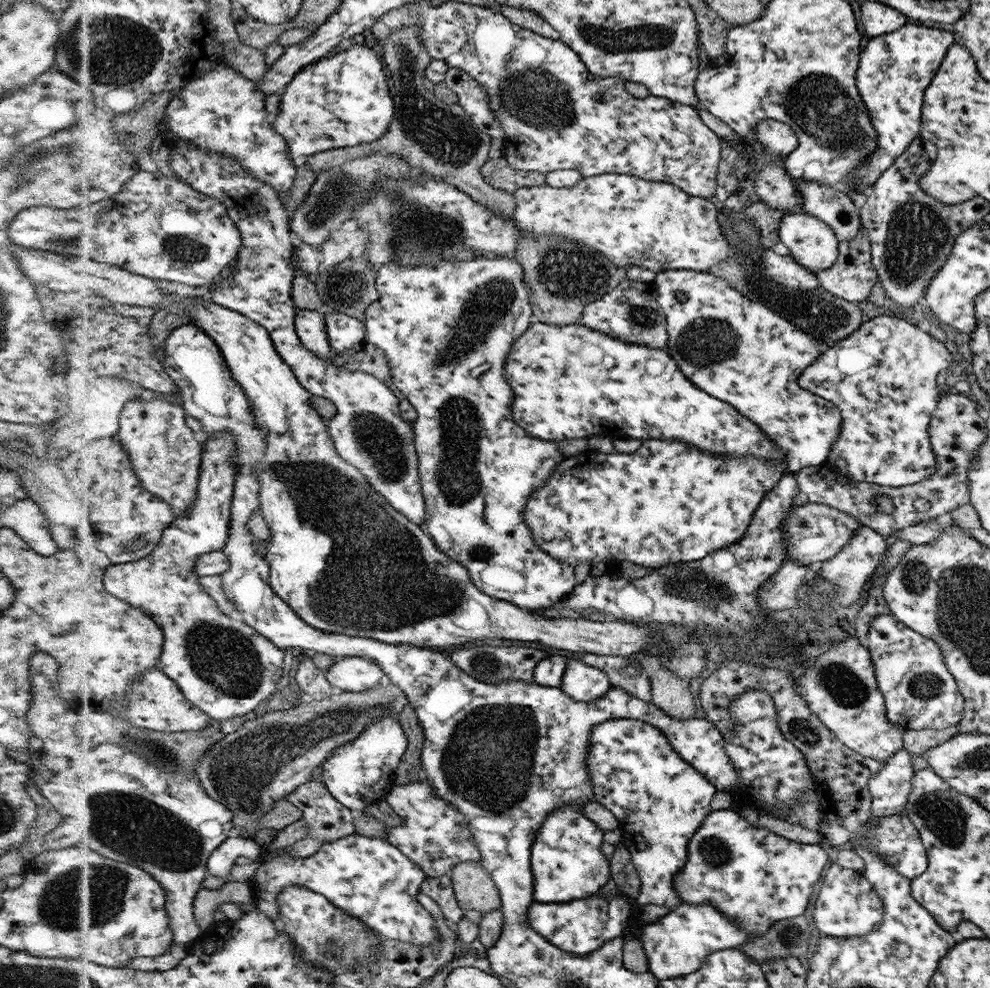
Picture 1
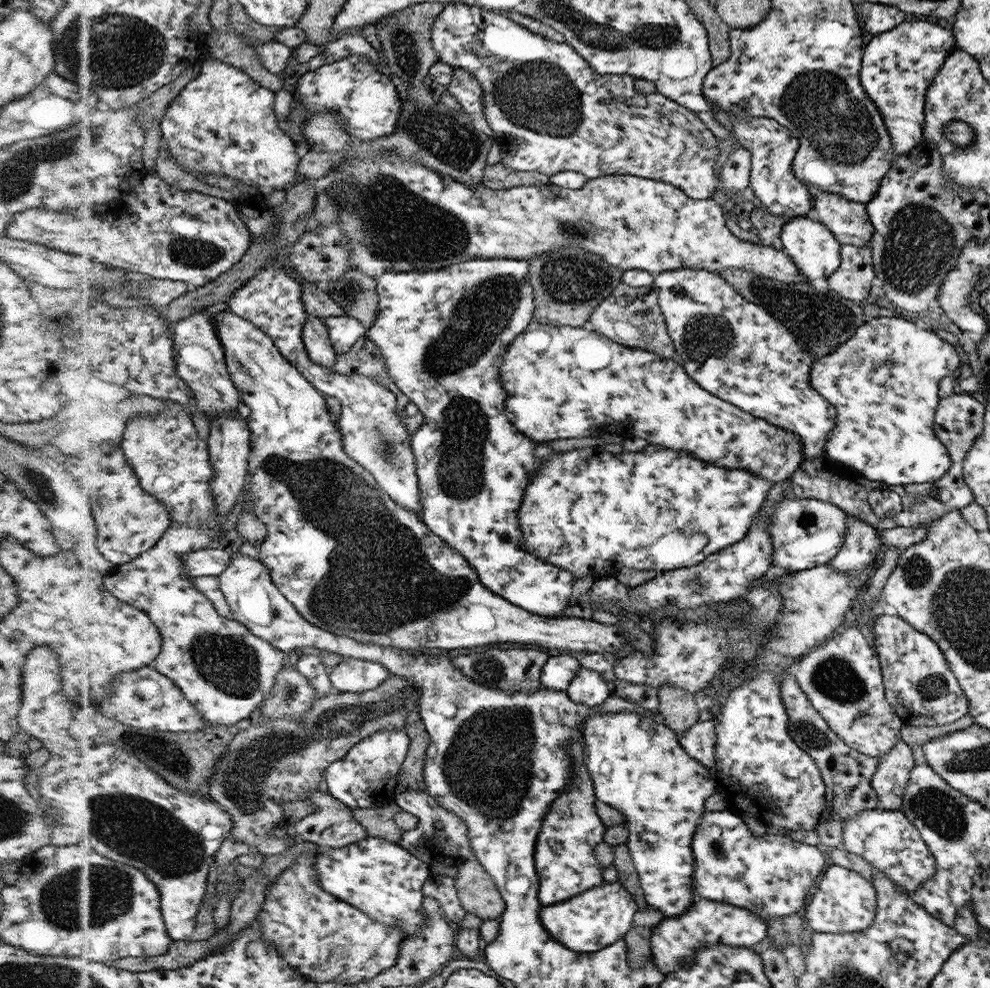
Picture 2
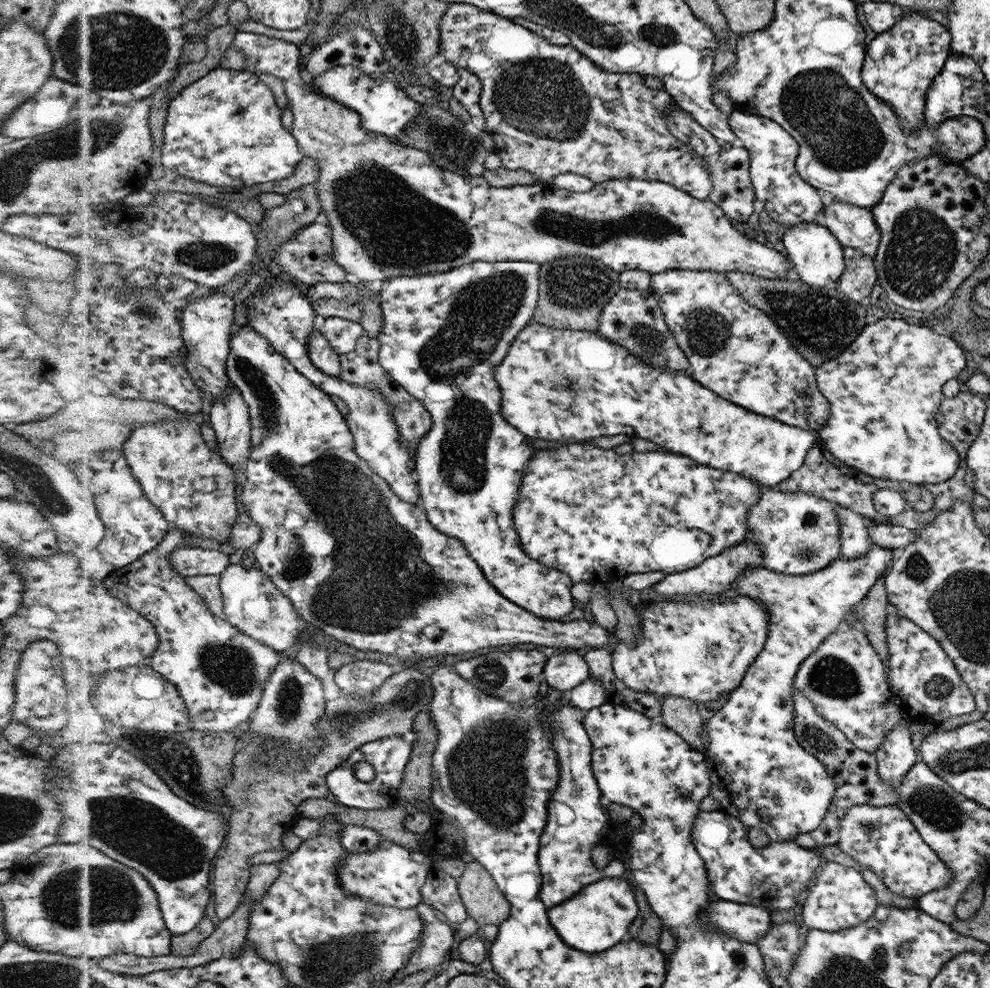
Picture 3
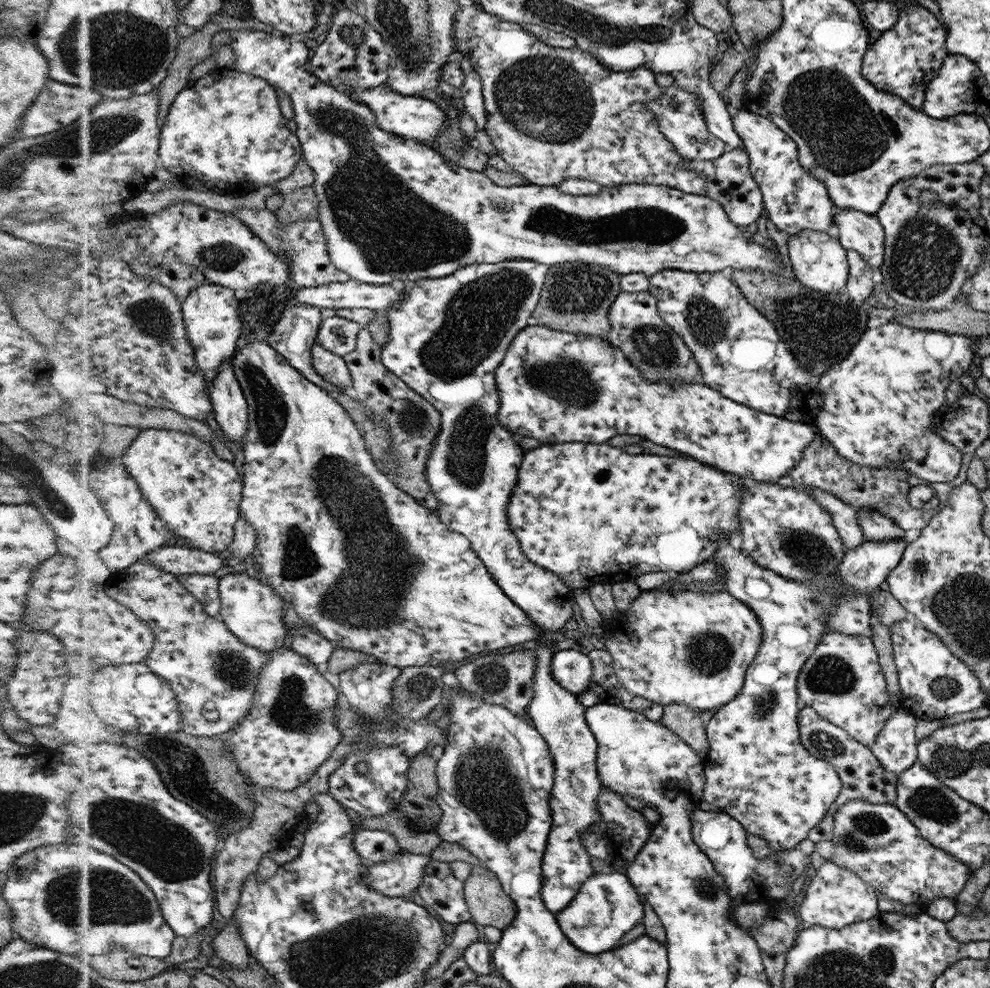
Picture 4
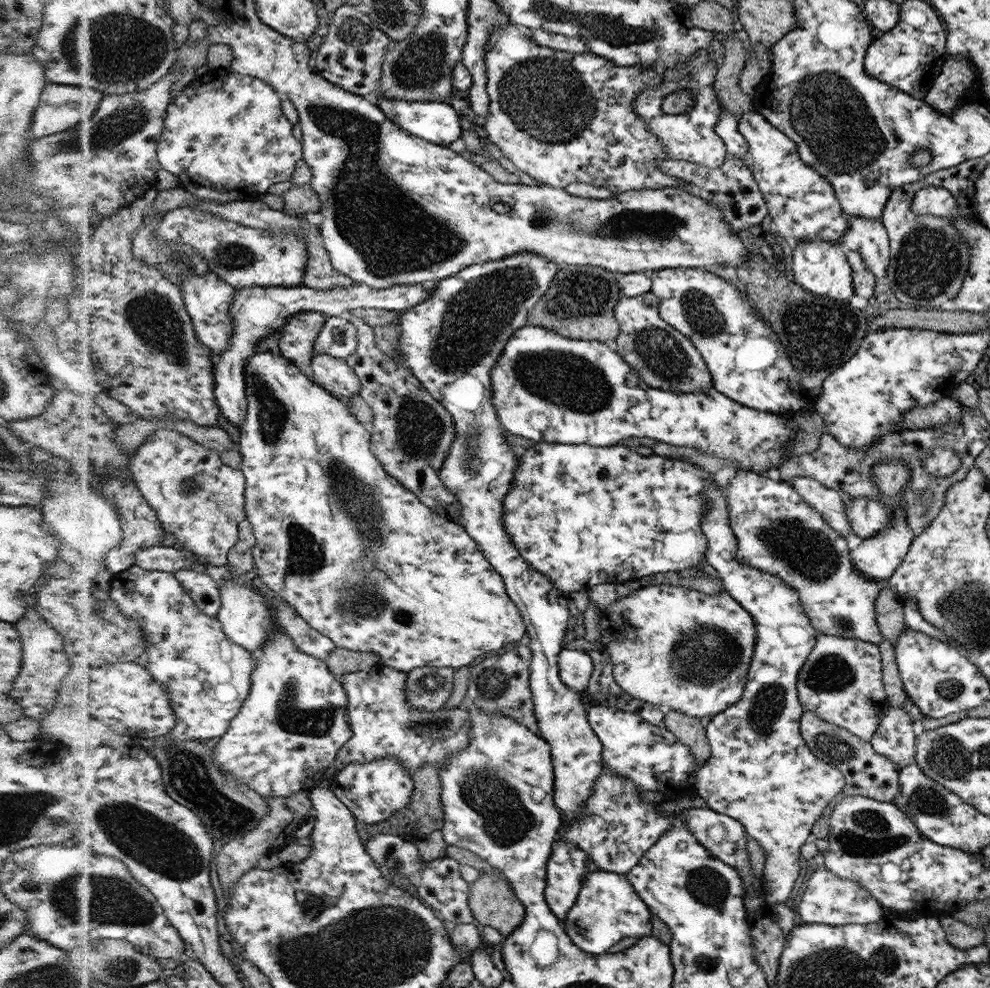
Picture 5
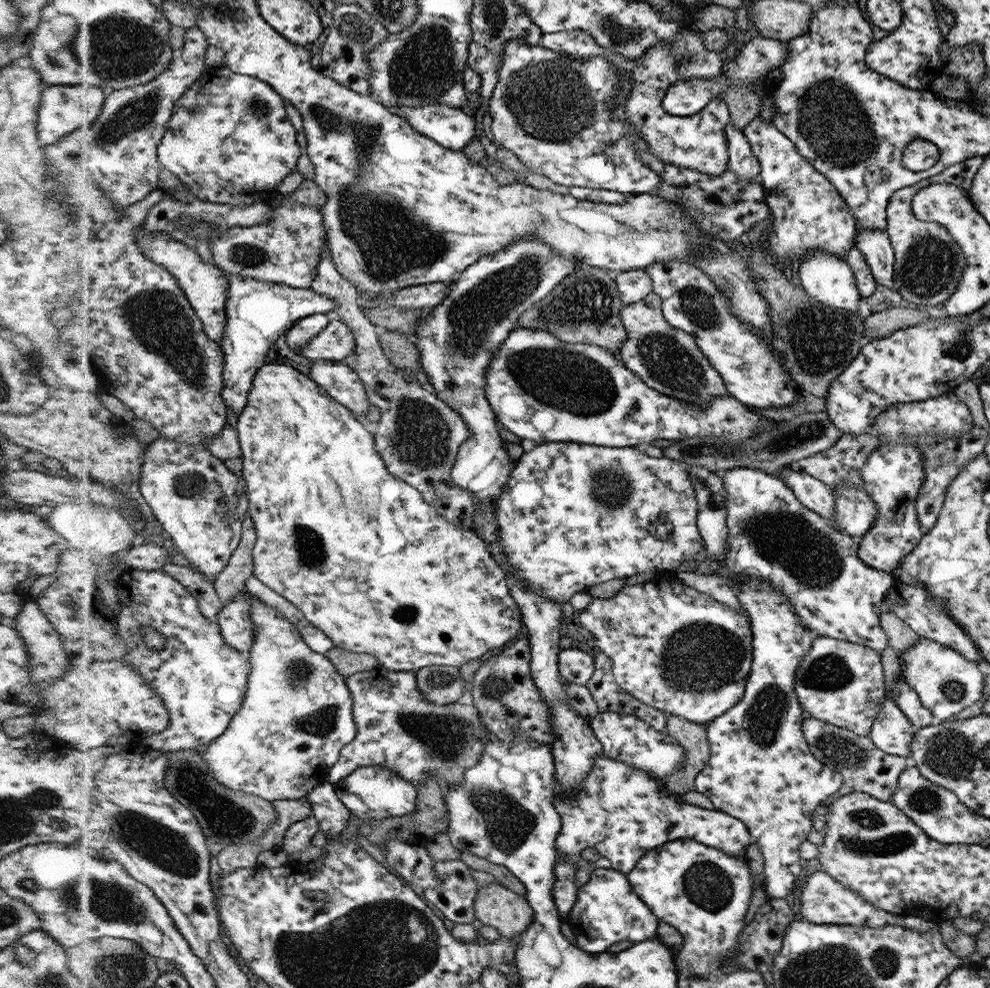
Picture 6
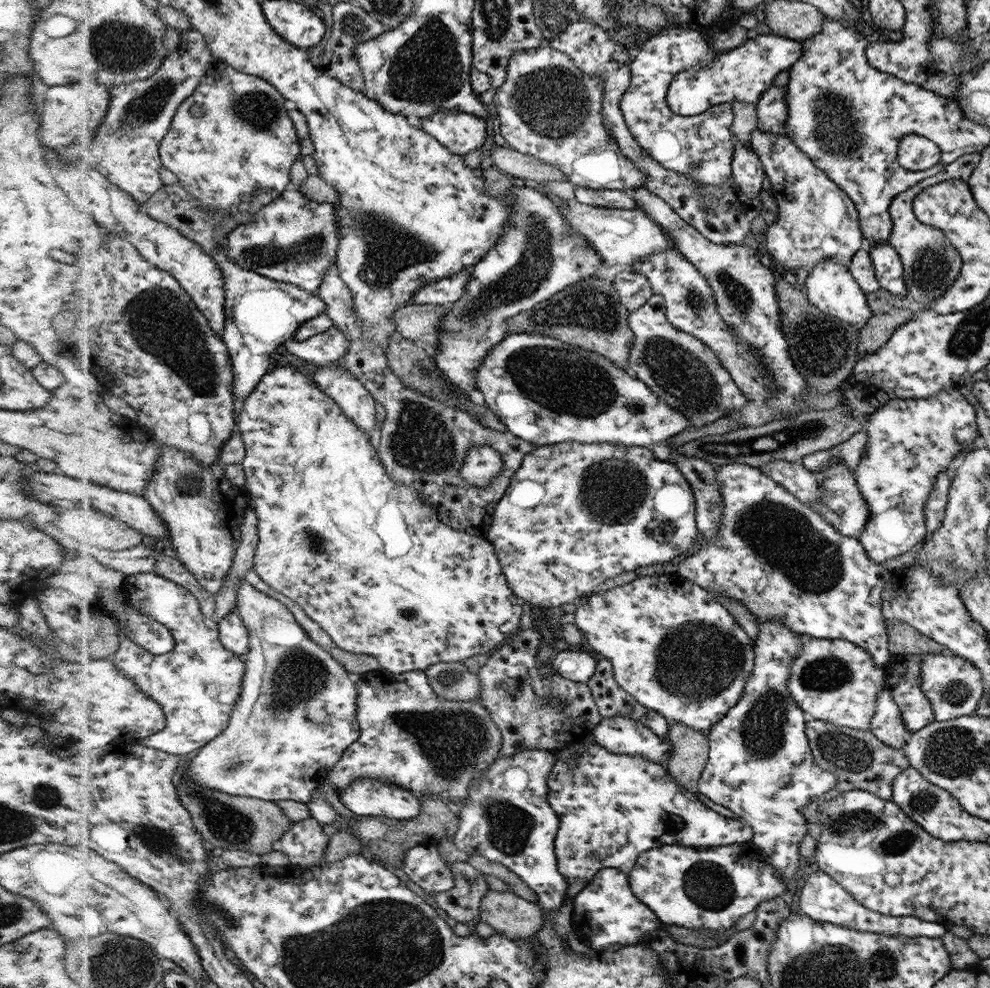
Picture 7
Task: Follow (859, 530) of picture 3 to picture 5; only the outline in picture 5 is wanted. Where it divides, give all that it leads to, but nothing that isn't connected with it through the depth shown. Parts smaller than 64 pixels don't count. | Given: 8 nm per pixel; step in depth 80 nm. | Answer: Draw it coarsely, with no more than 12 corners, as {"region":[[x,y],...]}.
{"region":[[793,478],[803,501],[841,535],[854,536],[837,490],[814,478]]}

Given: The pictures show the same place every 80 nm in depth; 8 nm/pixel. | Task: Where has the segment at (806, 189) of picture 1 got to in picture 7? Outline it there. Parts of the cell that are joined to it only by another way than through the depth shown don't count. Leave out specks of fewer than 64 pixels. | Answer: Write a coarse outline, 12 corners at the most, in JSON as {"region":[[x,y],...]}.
{"region":[[890,242],[870,246],[879,286],[907,299],[902,261]]}

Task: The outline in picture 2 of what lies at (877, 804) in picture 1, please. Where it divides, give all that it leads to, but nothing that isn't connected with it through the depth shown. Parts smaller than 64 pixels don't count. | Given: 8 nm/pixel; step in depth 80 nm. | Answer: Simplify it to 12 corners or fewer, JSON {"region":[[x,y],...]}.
{"region":[[902,737],[880,756],[879,810],[899,810],[915,768]]}

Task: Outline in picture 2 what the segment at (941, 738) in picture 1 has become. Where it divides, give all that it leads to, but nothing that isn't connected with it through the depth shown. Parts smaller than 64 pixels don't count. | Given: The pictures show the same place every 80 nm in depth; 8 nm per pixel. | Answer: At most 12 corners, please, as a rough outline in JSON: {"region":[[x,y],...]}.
{"region":[[972,716],[942,726],[904,724],[902,741],[910,747],[964,730],[973,723]]}

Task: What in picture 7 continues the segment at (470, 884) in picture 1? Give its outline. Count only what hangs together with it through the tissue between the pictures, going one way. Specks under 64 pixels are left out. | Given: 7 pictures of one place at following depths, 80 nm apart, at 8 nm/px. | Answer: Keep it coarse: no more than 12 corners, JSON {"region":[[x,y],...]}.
{"region":[[486,891],[477,920],[510,939],[532,938],[541,907],[513,891]]}

